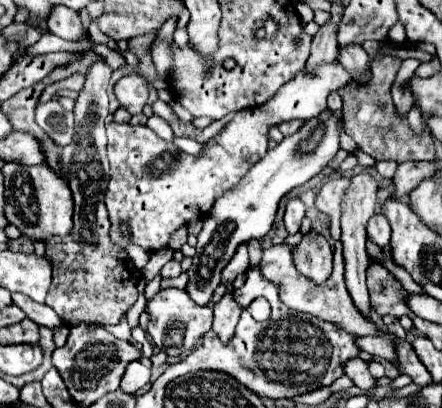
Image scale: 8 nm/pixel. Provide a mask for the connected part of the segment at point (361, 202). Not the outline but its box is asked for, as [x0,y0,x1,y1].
[341,172,379,320]

